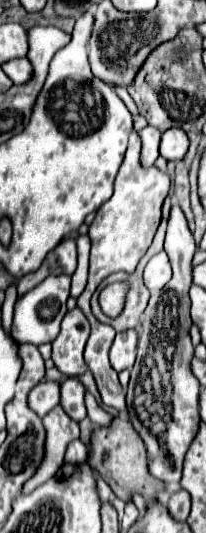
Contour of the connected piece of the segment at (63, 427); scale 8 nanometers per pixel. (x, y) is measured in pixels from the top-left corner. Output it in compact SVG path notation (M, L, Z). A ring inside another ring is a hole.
M61 404L43 418L43 424L47 428L47 460L43 460L43 468L39 468L39 472L35 472L35 476L23 486L23 494L33 492L37 486L53 478L63 466L63 452L67 444L79 438L79 422L69 418Z

